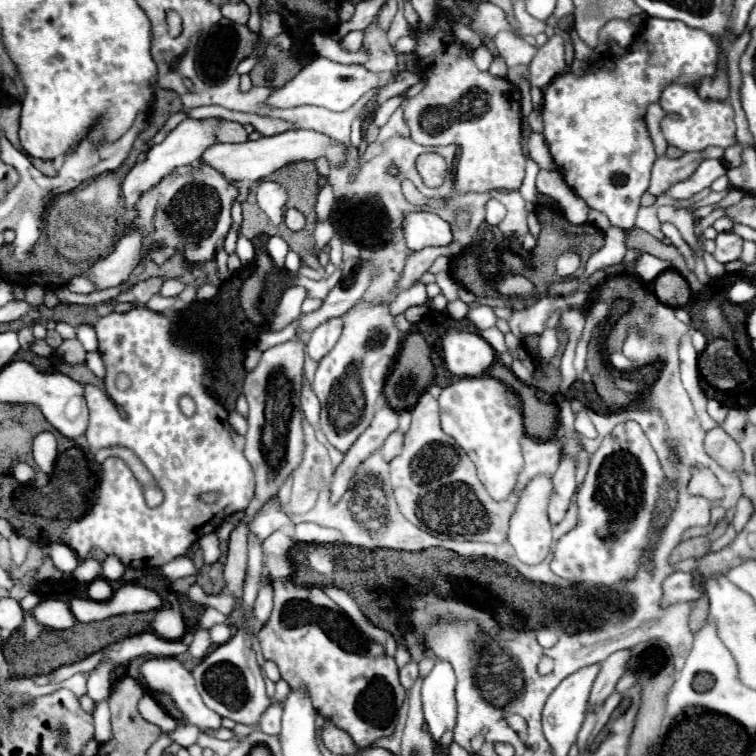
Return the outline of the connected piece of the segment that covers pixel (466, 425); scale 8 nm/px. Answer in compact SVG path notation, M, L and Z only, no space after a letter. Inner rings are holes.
M460 378L446 388L438 398L440 402L440 422L442 430L464 448L468 458L478 470L480 482L486 486L494 500L506 500L510 490L516 488L516 476L524 468L524 458L520 452L520 436L524 436L524 416L522 406L508 400L508 388L492 378Z

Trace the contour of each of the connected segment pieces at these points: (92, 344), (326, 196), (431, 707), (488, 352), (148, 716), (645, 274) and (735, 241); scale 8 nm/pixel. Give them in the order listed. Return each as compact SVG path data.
M82 324L82 326L78 326L76 330L78 330L78 340L82 342L84 350L86 350L86 352L96 352L96 350L98 350L98 342L96 342L96 332L94 332L94 328L88 326L88 324Z
M328 182L322 190L320 190L320 196L318 196L318 204L316 204L316 214L318 214L318 220L324 220L328 216L328 212L332 210L332 206L336 204L336 198L334 198L334 190L332 190L332 184Z
M438 660L434 670L422 682L422 704L428 732L436 746L444 754L452 744L452 732L456 726L456 676L448 662Z
M474 332L446 334L442 340L446 368L456 376L480 376L494 362L494 348Z
M146 692L142 698L140 698L140 704L138 704L138 712L144 716L144 720L156 724L162 732L168 732L176 726L176 720L170 718L164 708Z
M642 254L642 258L636 264L636 274L644 280L644 282L652 282L660 272L668 270L670 264L666 260L660 260L656 256L650 254Z
M722 232L718 234L716 238L716 252L714 252L714 258L722 264L728 264L728 262L734 262L740 258L742 254L742 244L744 240L732 232Z

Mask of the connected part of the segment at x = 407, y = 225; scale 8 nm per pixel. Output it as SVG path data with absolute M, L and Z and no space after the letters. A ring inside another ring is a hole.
M406 212L402 218L402 230L410 250L446 246L452 242L450 224L432 212Z

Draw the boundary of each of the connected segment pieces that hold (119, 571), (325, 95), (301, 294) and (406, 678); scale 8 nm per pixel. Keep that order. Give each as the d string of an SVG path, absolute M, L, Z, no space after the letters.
M106 556L104 564L102 564L102 570L104 570L102 576L106 580L120 580L122 574L126 572L126 566L120 560L116 560L116 556Z
M314 58L310 64L306 64L290 82L286 82L282 88L274 90L268 100L266 106L268 108L296 108L296 106L304 106L304 104L316 104L316 106L324 106L328 110L348 110L362 94L366 94L370 88L378 88L378 86L386 86L390 82L388 74L372 74L368 72L364 66L346 66L346 64L338 64L332 62L328 58Z
M292 286L284 292L278 308L276 308L276 314L272 318L272 324L270 328L272 330L282 330L284 326L288 326L294 318L300 316L300 306L306 298L306 290L300 288L300 286Z
M410 660L402 670L399 670L400 683L407 689L414 686L416 678L418 678L418 664L414 660Z

